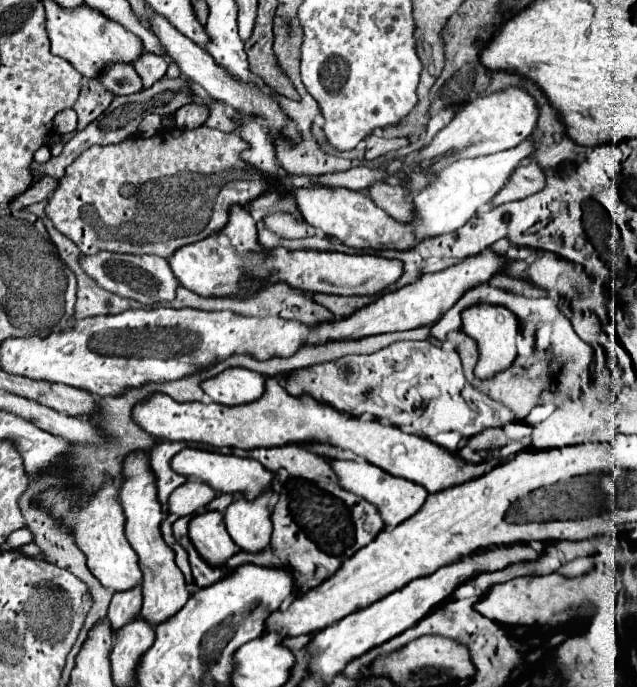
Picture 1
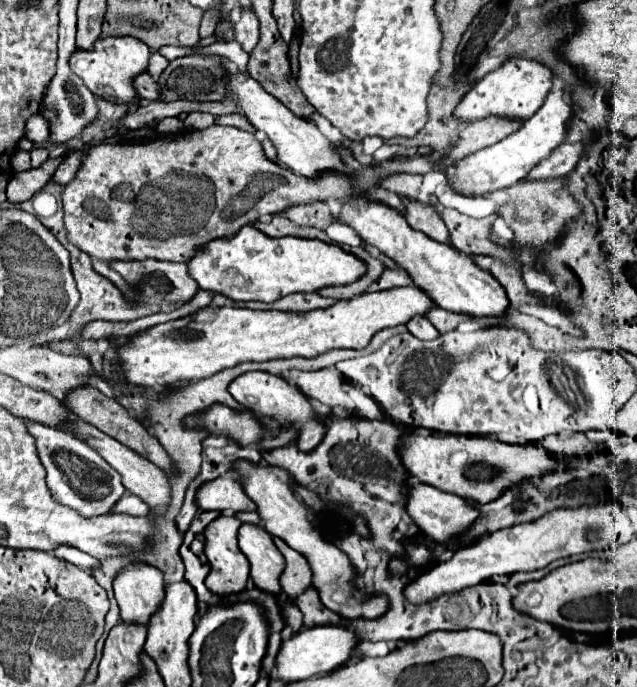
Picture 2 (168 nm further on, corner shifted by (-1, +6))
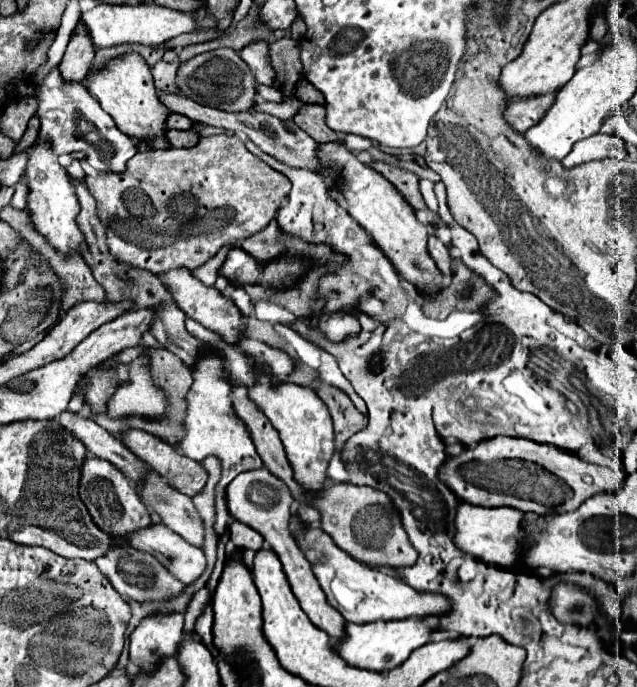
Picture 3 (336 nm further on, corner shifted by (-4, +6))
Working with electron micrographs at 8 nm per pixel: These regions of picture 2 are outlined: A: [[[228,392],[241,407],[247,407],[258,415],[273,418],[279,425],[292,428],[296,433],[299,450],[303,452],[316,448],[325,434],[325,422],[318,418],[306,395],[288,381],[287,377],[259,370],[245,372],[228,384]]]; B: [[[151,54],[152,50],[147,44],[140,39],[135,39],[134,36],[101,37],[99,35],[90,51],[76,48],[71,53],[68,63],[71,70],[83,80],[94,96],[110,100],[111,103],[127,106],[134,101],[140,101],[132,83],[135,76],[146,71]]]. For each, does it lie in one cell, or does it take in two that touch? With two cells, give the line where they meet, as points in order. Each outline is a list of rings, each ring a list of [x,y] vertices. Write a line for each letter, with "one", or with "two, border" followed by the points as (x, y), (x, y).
A: one
B: one

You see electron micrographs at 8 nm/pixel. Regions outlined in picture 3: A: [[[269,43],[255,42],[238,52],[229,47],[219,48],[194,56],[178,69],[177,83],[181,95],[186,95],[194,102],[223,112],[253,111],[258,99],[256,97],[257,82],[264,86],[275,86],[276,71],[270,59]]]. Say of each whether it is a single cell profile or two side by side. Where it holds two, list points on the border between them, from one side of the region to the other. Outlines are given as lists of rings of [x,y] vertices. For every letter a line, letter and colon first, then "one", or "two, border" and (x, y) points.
A: two, border (239, 51), (238, 54), (257, 81)

